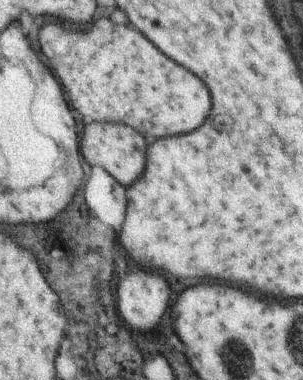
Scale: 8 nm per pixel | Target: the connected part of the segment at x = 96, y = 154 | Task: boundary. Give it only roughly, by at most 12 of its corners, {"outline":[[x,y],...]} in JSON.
{"outline":[[122,124],[84,129],[84,158],[121,185],[144,174],[144,136]]}

